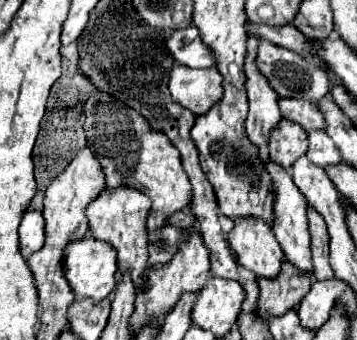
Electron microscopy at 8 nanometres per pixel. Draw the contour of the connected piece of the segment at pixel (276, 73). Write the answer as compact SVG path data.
M270 41L260 43L256 65L266 75L272 89L280 97L306 97L308 101L320 101L330 91L330 79L328 79L328 73L324 69L306 63L302 57L298 57L298 53L284 49L284 47L278 47Z

